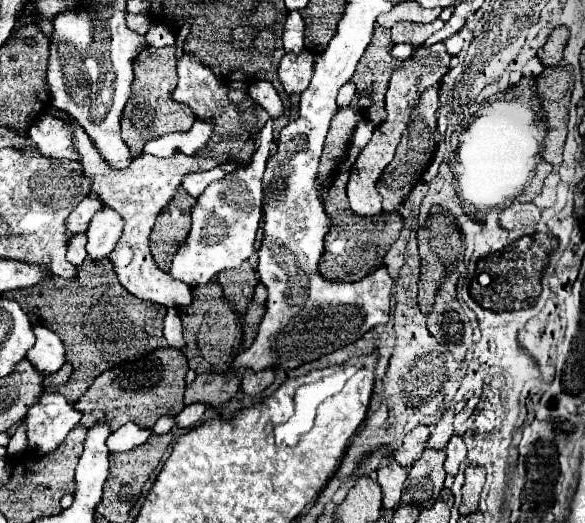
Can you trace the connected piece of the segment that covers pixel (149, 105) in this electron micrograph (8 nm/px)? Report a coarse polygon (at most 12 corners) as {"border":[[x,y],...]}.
{"border":[[176,48],[134,60],[122,140],[132,158],[148,140],[186,132],[196,116],[172,98]]}

